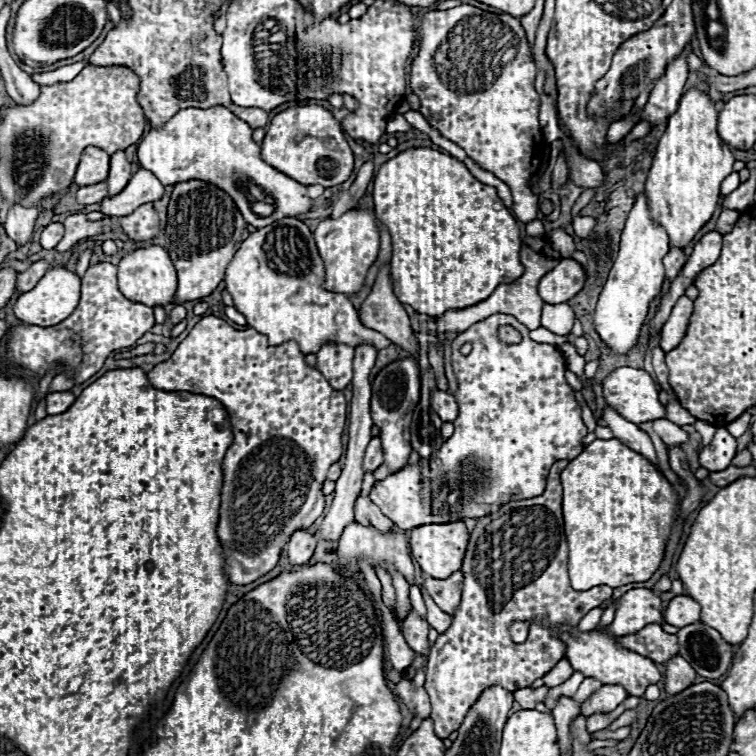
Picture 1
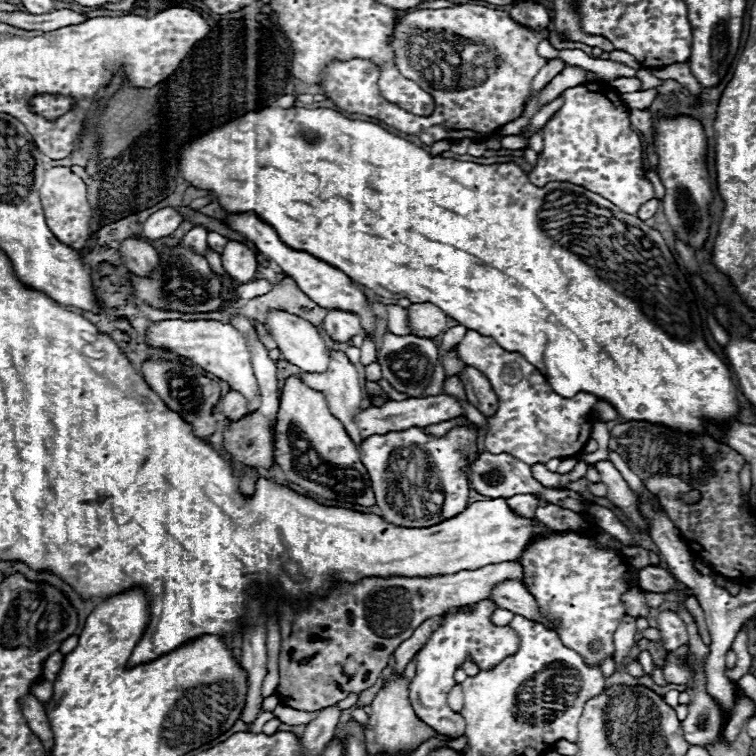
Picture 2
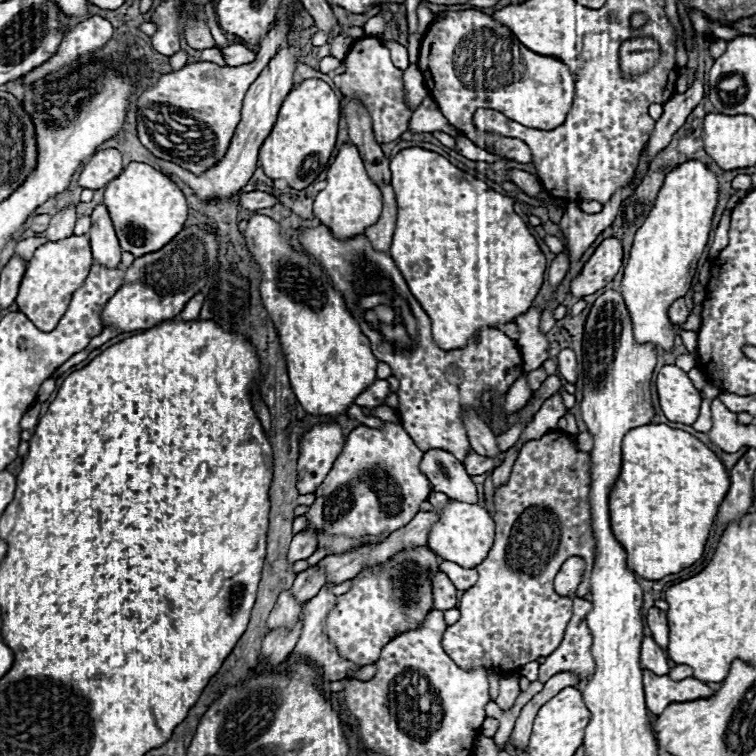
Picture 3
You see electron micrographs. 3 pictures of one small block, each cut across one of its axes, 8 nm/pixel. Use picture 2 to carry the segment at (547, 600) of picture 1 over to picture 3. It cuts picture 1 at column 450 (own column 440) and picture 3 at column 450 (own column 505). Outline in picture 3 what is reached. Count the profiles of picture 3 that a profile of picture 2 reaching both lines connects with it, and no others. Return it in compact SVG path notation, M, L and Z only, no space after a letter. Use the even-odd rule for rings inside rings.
M550 430L540 440L530 440L522 446L510 478L506 484L494 488L492 496L492 518L496 522L496 536L488 556L476 566L480 578L468 588L460 602L460 620L446 628L442 636L442 646L446 654L462 668L476 670L484 668L488 674L502 676L504 672L518 672L524 664L548 656L554 652L564 636L564 628L572 616L572 598L562 598L554 592L554 576L560 566L570 556L580 556L586 560L586 578L576 590L578 598L590 592L590 574L596 560L596 538L590 528L590 454L574 448L576 440L562 432ZM584 502L584 510L578 506ZM588 534L588 548L580 548L578 540Z

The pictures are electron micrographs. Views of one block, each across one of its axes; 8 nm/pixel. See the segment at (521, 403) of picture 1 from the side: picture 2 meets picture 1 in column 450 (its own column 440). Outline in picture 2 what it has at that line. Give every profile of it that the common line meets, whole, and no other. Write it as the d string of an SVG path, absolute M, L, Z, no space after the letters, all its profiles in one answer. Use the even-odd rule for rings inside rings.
M412 426L408 430L374 434L362 440L358 446L360 460L370 474L382 518L404 528L426 528L460 514L468 506L470 492L468 476L462 468L466 468L478 456L476 438L476 430L466 426L454 426L440 438L428 436L424 428ZM412 458L418 460L418 468L416 474L408 478L408 464Z

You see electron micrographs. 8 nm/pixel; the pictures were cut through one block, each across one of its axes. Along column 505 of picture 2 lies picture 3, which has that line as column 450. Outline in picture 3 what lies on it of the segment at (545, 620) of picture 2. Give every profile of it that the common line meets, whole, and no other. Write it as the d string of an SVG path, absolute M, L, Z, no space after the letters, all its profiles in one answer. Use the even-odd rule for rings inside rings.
M444 572L432 574L432 596L434 596L434 608L440 608L442 612L456 608L456 588Z

